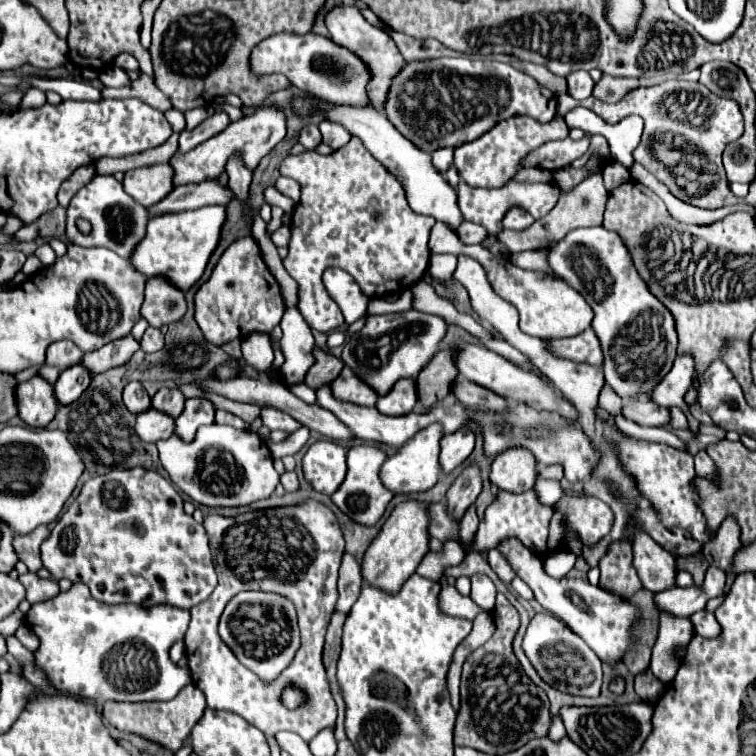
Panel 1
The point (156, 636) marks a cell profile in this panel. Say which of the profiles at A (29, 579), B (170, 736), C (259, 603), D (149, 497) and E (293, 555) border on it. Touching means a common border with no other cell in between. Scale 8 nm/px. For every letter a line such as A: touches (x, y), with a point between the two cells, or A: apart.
A: touches (46, 599)
B: touches (148, 701)
C: apart
D: touches (127, 602)
E: touches (188, 624)

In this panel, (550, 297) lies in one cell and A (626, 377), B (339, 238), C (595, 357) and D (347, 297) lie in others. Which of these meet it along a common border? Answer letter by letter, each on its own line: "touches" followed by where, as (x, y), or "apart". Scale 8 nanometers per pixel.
A: touches (581, 295)
B: touches (429, 237)
C: touches (568, 336)
D: apart

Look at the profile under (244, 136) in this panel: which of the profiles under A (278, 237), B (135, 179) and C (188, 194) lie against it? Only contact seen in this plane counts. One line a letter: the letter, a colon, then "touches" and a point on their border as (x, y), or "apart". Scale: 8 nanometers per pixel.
A: apart
B: touches (172, 173)
C: touches (195, 182)

